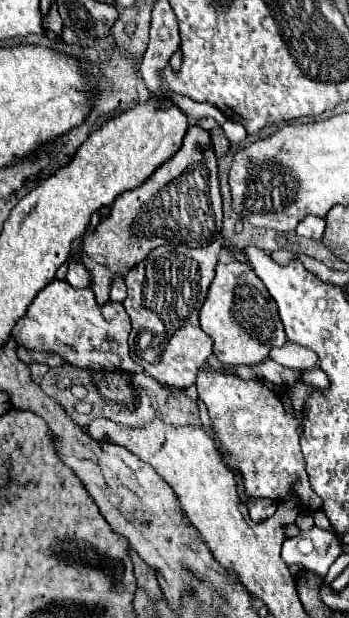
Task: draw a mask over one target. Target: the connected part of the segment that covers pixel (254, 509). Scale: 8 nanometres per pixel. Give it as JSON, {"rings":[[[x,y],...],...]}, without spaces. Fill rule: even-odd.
{"rings":[[[237,475],[237,485],[239,485],[239,495],[241,495],[243,503],[249,507],[249,513],[251,513],[251,519],[253,519],[253,521],[265,521],[265,519],[269,519],[269,517],[275,513],[277,505],[275,505],[271,499],[249,499],[249,497],[245,495],[239,475]]]}

